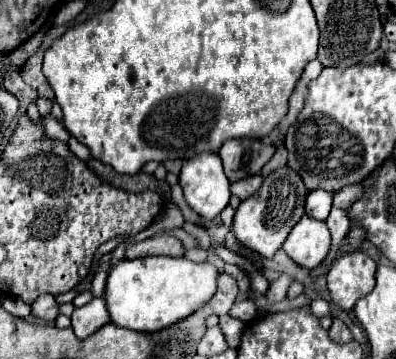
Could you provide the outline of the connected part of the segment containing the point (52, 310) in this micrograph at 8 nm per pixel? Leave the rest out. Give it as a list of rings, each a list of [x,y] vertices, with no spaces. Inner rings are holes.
[[[39,295],[39,299],[33,301],[31,305],[31,313],[39,319],[45,319],[45,321],[55,321],[57,319],[57,303],[55,303],[55,297],[53,295]]]

